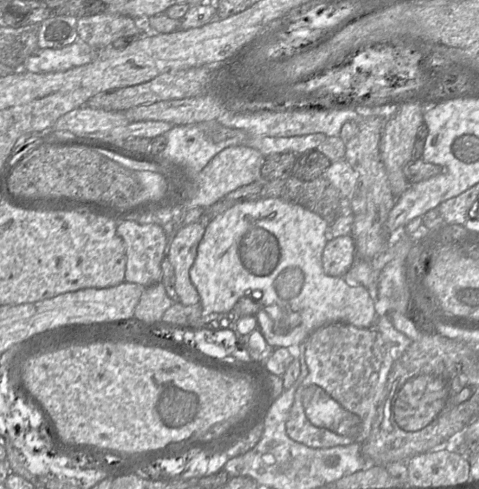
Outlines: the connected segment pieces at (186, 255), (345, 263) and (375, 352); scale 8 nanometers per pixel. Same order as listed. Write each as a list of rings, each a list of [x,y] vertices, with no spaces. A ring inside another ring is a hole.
[[[201,222],[180,228],[168,251],[167,258],[174,268],[174,289],[178,301],[186,306],[200,303],[200,296],[190,280],[189,271],[195,261],[204,232],[205,226]]]
[[[351,235],[329,238],[322,254],[322,267],[326,275],[345,277],[356,254],[356,245]]]
[[[332,323],[318,328],[306,339],[305,362],[308,374],[294,394],[289,419],[286,422],[287,435],[310,448],[362,444],[370,435],[393,364],[389,345],[372,327],[357,328],[345,323]]]

